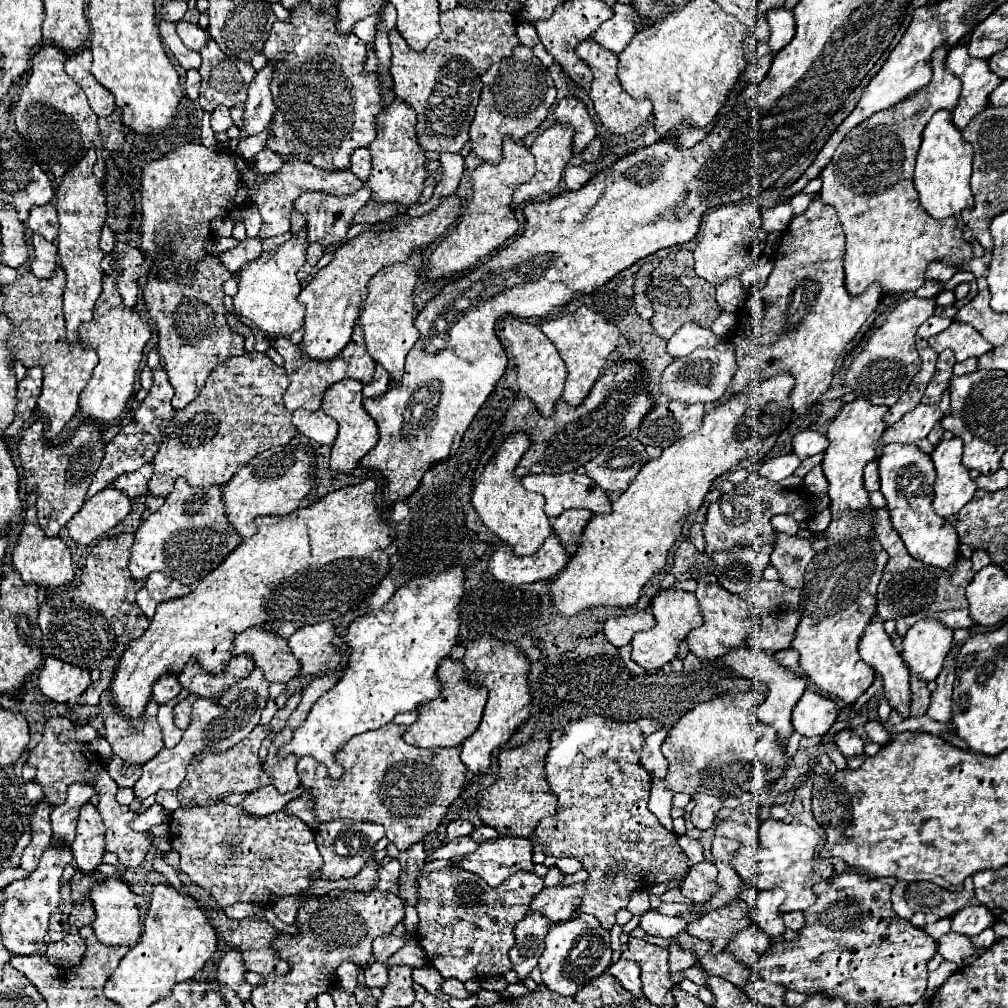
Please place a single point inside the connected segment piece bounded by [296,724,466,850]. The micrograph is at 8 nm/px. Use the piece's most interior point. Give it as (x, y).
(408, 789)

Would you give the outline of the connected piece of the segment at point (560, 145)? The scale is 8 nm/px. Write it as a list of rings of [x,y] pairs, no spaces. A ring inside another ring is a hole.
[[[554,124],[536,136],[530,146],[532,156],[536,158],[536,176],[514,190],[512,206],[528,202],[558,186],[562,172],[574,154],[572,138],[572,128],[564,124]]]

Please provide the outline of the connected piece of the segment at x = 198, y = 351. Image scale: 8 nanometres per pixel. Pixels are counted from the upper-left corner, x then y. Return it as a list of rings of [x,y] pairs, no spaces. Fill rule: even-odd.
[[[208,254],[196,264],[196,270],[192,270],[192,286],[186,286],[184,282],[188,266],[180,266],[176,274],[178,278],[172,280],[148,278],[144,286],[144,300],[158,328],[158,350],[162,360],[166,362],[170,384],[176,390],[174,406],[176,410],[180,410],[200,394],[208,374],[214,370],[216,364],[224,360],[224,356],[244,354],[246,338],[234,332],[226,322],[222,284],[228,278],[232,278],[232,274],[228,272],[228,268],[223,265],[218,255]]]

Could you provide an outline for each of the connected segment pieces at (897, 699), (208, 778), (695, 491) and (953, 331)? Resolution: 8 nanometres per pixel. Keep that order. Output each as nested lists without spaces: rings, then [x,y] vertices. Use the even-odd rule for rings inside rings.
[[[876,618],[866,628],[860,640],[860,656],[866,664],[870,664],[884,680],[884,698],[888,704],[902,714],[902,718],[910,718],[910,674],[908,666],[900,658],[898,650],[894,648],[890,636],[884,632],[882,622]]]
[[[258,724],[242,742],[238,742],[236,746],[226,750],[224,754],[196,754],[196,758],[192,758],[192,762],[188,764],[190,770],[186,772],[186,778],[178,786],[178,790],[156,792],[156,802],[168,812],[174,812],[178,808],[192,808],[192,806],[204,808],[204,806],[218,804],[228,794],[254,792],[262,786],[272,784],[272,776],[268,772],[264,772],[262,762],[258,758],[260,744],[270,734],[270,730],[272,730],[270,724]]]
[[[776,374],[768,382],[748,384],[742,394],[728,398],[728,402],[716,408],[708,408],[696,432],[676,440],[670,448],[664,448],[660,458],[650,460],[630,482],[628,490],[612,502],[614,512],[594,516],[588,522],[578,552],[570,558],[568,566],[554,578],[554,582],[550,582],[554,596],[552,602],[556,604],[556,610],[564,616],[570,616],[596,606],[628,608],[630,604],[636,604],[642,586],[666,566],[668,550],[672,548],[676,538],[680,538],[686,518],[702,506],[712,482],[748,456],[756,454],[756,458],[760,456],[762,460],[772,450],[776,438],[788,428],[792,420],[792,402],[788,402],[788,392],[792,392],[792,386],[794,378],[790,374]]]
[[[952,322],[952,326],[948,326],[944,332],[936,334],[936,336],[932,336],[928,342],[930,342],[930,348],[936,350],[938,354],[944,348],[952,348],[958,362],[964,362],[970,356],[978,358],[994,348],[972,326],[962,324],[962,322]]]

